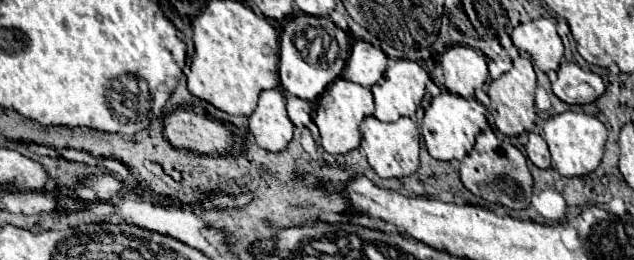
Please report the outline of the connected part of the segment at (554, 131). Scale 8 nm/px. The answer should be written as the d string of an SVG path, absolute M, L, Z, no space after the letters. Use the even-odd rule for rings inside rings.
M566 111L546 121L544 139L550 147L554 169L564 177L580 177L592 173L600 165L606 143L606 127L594 115L582 111Z

